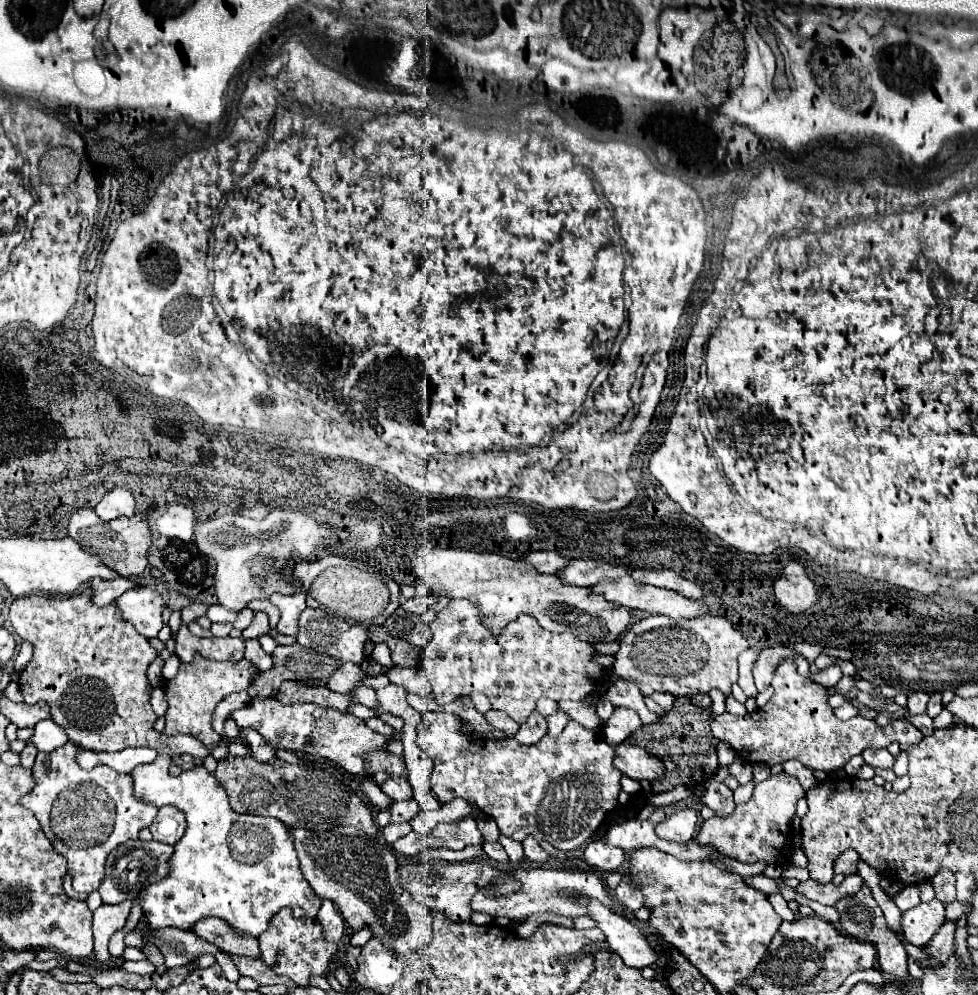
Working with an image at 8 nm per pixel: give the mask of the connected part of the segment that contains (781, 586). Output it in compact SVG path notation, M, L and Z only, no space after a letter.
M791 560L783 574L775 580L775 596L779 604L793 616L805 614L819 598L815 584L809 580L803 566L795 560Z

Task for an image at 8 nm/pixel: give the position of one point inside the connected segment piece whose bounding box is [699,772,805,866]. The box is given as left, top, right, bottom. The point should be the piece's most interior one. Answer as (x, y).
(748, 835)

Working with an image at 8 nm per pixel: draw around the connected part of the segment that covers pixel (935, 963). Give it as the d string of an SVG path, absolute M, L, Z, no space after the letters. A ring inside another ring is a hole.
M945 922L939 932L933 936L933 940L927 944L927 948L923 950L929 958L931 958L931 966L939 968L949 954L953 952L953 934L955 934L955 922Z

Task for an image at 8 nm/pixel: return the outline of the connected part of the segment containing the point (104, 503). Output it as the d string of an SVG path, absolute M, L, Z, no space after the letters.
M113 488L103 496L103 500L95 506L95 512L101 520L109 522L119 516L133 516L137 512L135 498L129 490L125 488Z

